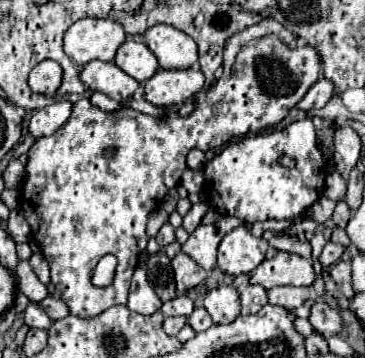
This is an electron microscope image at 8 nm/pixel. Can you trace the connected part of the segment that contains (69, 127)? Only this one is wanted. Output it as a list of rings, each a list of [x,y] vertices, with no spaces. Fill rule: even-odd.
[[[265,35],[257,41],[251,41],[247,47],[243,47],[235,59],[235,65],[233,65],[233,73],[231,77],[225,81],[225,85],[221,89],[213,89],[209,95],[207,95],[207,101],[201,103],[191,115],[187,117],[181,117],[181,115],[175,115],[173,121],[171,121],[171,115],[165,115],[165,117],[151,117],[151,115],[145,115],[145,113],[139,113],[135,109],[129,109],[129,107],[123,107],[123,109],[117,109],[113,113],[107,113],[107,111],[101,111],[99,107],[93,107],[89,103],[89,99],[81,99],[75,103],[73,107],[73,113],[69,117],[69,121],[59,127],[53,135],[49,137],[41,137],[35,141],[35,145],[29,149],[29,163],[27,163],[27,179],[25,179],[25,185],[23,185],[23,191],[21,191],[21,209],[25,211],[25,219],[29,221],[31,225],[31,231],[33,231],[33,237],[37,243],[43,243],[43,255],[51,267],[51,283],[55,285],[55,293],[53,297],[55,299],[61,299],[69,305],[69,311],[73,315],[79,315],[79,317],[95,317],[99,313],[103,313],[105,309],[113,307],[113,305],[123,305],[127,303],[127,293],[129,293],[129,283],[131,283],[131,275],[137,267],[137,259],[139,255],[145,251],[147,247],[147,235],[145,235],[145,227],[147,227],[147,219],[151,215],[153,209],[157,209],[161,203],[163,203],[163,197],[179,183],[181,179],[181,173],[185,171],[185,157],[191,149],[213,149],[213,147],[219,147],[223,143],[229,143],[231,139],[241,139],[241,137],[247,137],[247,135],[255,135],[267,127],[273,127],[275,123],[279,123],[281,119],[287,117],[287,113],[305,97],[305,93],[309,91],[309,87],[319,79],[319,71],[321,71],[321,57],[319,53],[315,51],[315,47],[311,45],[305,45],[305,47],[295,47],[291,49],[285,41],[281,41],[277,35]],[[103,255],[115,255],[119,265],[117,265],[117,277],[113,281],[113,285],[109,287],[91,287],[91,271],[93,267],[97,265],[97,261],[103,257]]]

